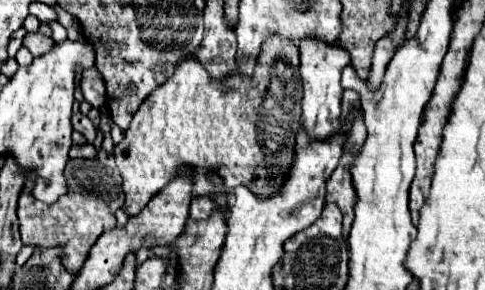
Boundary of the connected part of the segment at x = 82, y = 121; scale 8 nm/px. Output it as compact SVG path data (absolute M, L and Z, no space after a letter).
M74 114L72 122L74 122L74 130L82 132L90 144L96 140L96 132L98 132L98 130L96 130L96 126L90 122L90 118L86 118L84 114Z

